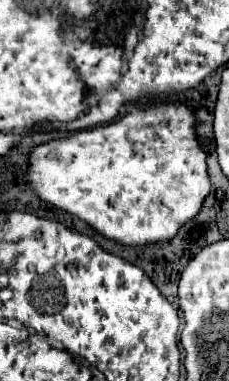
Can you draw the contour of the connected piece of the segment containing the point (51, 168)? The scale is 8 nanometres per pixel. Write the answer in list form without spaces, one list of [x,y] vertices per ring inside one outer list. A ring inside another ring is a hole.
[[[129,103],[127,113],[117,119],[117,123],[95,127],[91,131],[79,131],[71,137],[51,139],[39,147],[33,147],[27,171],[29,187],[41,201],[83,219],[103,237],[121,245],[135,247],[169,241],[201,211],[203,201],[211,193],[205,161],[207,157],[199,147],[195,125],[195,111],[185,103]]]

